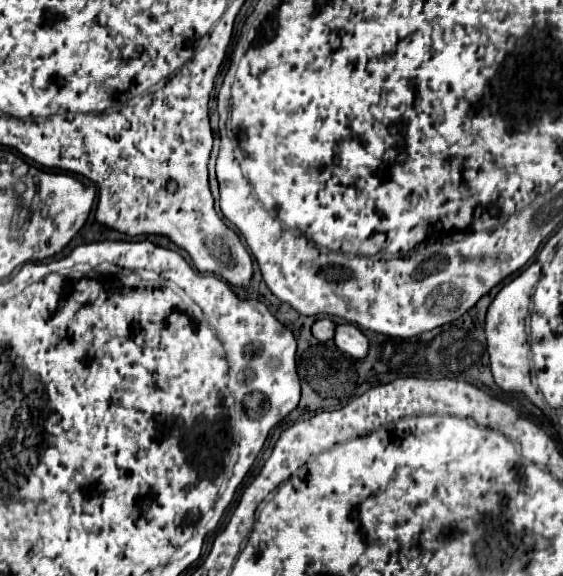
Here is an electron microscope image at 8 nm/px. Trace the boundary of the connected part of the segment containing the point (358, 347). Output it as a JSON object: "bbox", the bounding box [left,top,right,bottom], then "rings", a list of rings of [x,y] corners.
{"bbox":[335,323,369,359],"rings":[[[351,323],[337,325],[335,345],[353,359],[365,359],[369,353],[369,339],[361,333],[359,327],[355,327]]]}

